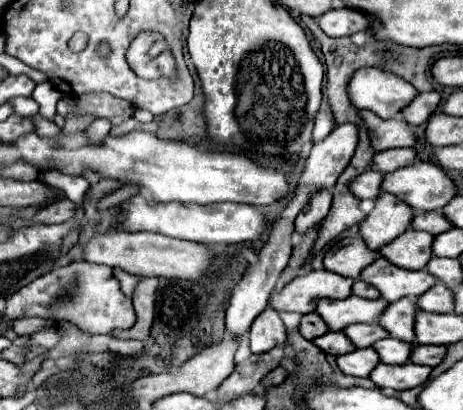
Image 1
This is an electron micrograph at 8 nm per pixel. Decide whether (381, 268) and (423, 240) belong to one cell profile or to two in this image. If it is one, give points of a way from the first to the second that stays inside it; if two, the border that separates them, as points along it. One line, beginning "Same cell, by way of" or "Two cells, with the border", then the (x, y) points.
Two cells, with the border (381, 256), (388, 259), (390, 263), (393, 263), (394, 265), (397, 265), (398, 267), (404, 269), (409, 269), (410, 271), (419, 271), (424, 268)

